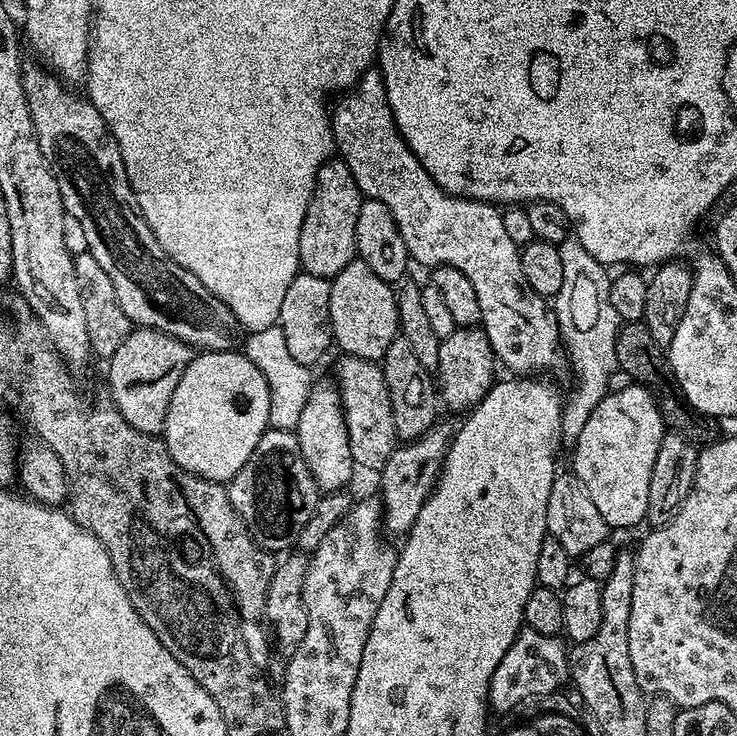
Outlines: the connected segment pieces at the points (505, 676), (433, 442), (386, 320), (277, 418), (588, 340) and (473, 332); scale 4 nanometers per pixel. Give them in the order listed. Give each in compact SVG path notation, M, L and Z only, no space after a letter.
M525 627L519 636L514 638L510 650L502 654L502 662L498 662L498 670L494 670L492 682L488 687L488 702L493 713L503 714L514 710L518 702L530 698L530 694L550 694L559 692L569 679L568 654L564 648L565 641L560 636L538 634Z
M432 427L418 440L401 443L390 454L384 467L379 469L378 499L382 505L382 528L385 533L393 532L397 538L407 534L418 518L418 510L422 510L422 506L428 501L428 496L435 489L450 443L450 432L440 427Z
M358 258L351 260L346 270L332 277L331 282L330 322L335 347L350 356L383 361L390 342L394 342L400 330L393 285L378 278L378 274Z
M277 324L266 330L251 332L246 336L246 344L242 346L244 354L258 366L266 378L267 388L270 390L269 427L295 431L300 420L306 400L314 387L313 372L307 365L295 361L287 349L286 336Z
M569 236L557 245L562 263L562 285L558 294L552 298L552 309L556 316L556 324L559 326L561 343L564 345L564 352L572 364L576 387L569 396L567 394L563 403L560 415L560 442L561 447L566 450L575 448L578 437L582 434L582 429L586 426L587 419L594 412L595 406L604 398L611 389L610 382L612 376L619 371L617 362L617 334L622 327L620 316L615 313L614 306L611 305L610 286L611 275L607 267L598 262L596 258L575 236Z
M456 327L449 337L440 341L438 366L434 373L434 380L438 385L438 396L443 407L445 404L446 407L460 412L459 414L477 408L497 379L496 368L498 369L498 361L492 354L492 347L483 327Z

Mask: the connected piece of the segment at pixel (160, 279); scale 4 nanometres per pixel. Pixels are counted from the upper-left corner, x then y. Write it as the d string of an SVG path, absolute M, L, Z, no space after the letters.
M25 67L22 75L24 77L24 89L26 90L26 102L30 106L30 118L34 118L34 130L38 134L38 146L42 146L42 158L46 158L46 162L58 182L58 190L62 193L65 213L72 216L82 225L85 249L90 254L94 254L94 258L101 264L102 270L106 270L106 274L110 274L110 282L114 282L114 294L118 294L118 302L122 306L122 310L126 310L126 314L132 319L133 325L141 328L156 328L159 332L165 332L182 342L186 342L193 350L203 350L206 352L229 351L231 344L228 343L232 340L231 332L234 330L237 331L238 328L236 315L228 309L224 302L219 300L214 294L210 294L210 290L206 290L206 286L202 286L202 282L198 282L198 278L194 278L194 274L190 270L178 266L178 262L174 262L168 256L165 256L164 251L158 246L158 238L154 238L150 226L140 214L140 207L136 201L136 195L126 176L126 166L122 162L122 154L118 150L118 142L114 138L114 134L110 134L110 130L106 126L102 114L98 114L98 110L83 95L75 96L68 89L71 87L65 81L61 80L59 76L49 71L47 67L39 67Z

